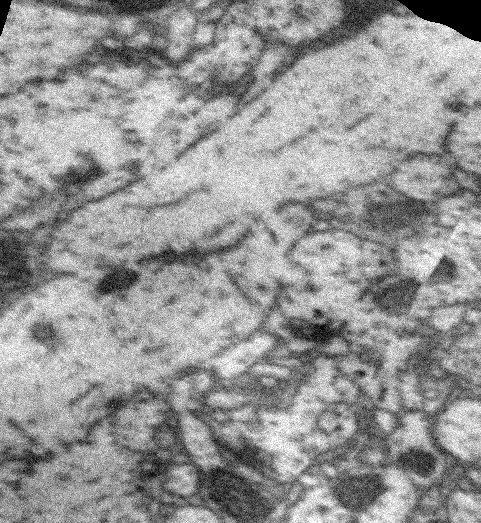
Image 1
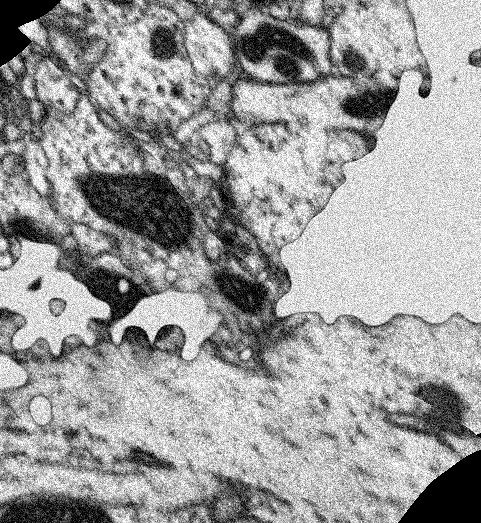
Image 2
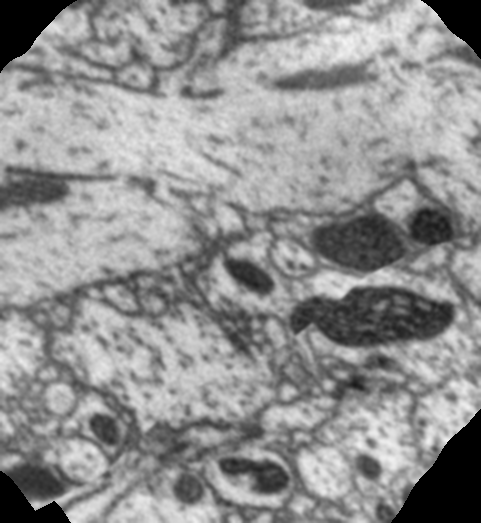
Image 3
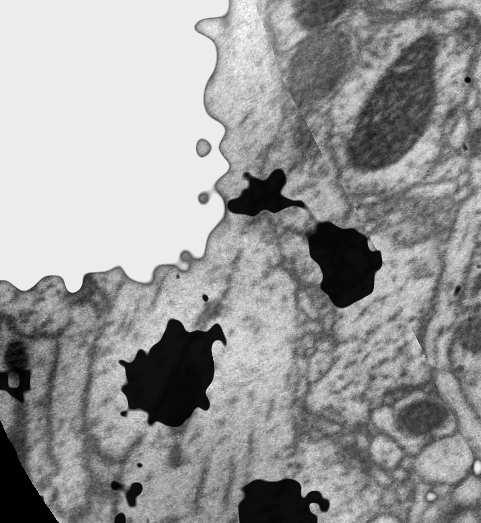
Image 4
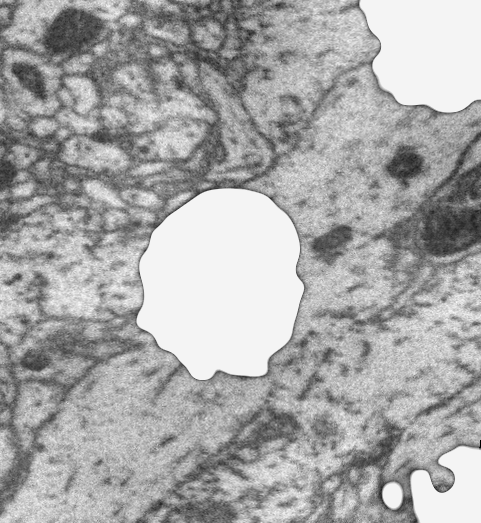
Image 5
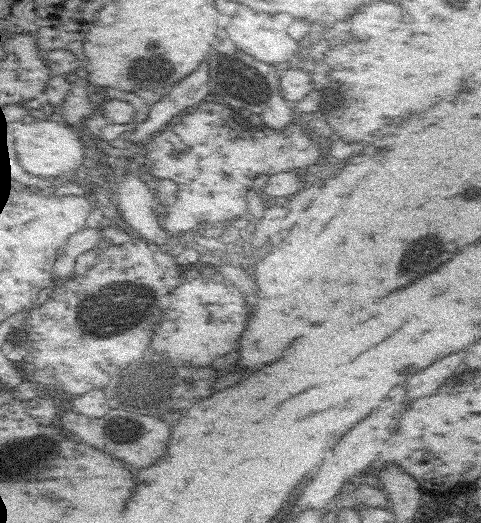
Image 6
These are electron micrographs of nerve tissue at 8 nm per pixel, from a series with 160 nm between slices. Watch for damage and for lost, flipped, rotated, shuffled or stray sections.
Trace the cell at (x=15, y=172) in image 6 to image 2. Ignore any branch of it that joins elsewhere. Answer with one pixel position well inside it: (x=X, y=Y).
(x=147, y=82)

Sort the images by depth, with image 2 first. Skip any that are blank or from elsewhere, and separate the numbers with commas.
2, 3, 4, 6, 1, 5

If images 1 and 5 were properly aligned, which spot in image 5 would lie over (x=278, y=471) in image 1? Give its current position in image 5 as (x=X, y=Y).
(x=142, y=72)

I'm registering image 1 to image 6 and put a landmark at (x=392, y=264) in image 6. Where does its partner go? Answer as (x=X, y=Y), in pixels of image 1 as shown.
(x=119, y=281)

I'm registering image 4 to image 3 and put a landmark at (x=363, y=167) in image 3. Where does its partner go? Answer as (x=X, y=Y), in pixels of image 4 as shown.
(x=230, y=108)

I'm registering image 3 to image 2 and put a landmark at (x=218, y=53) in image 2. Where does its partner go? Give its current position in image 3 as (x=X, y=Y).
(x=305, y=453)

